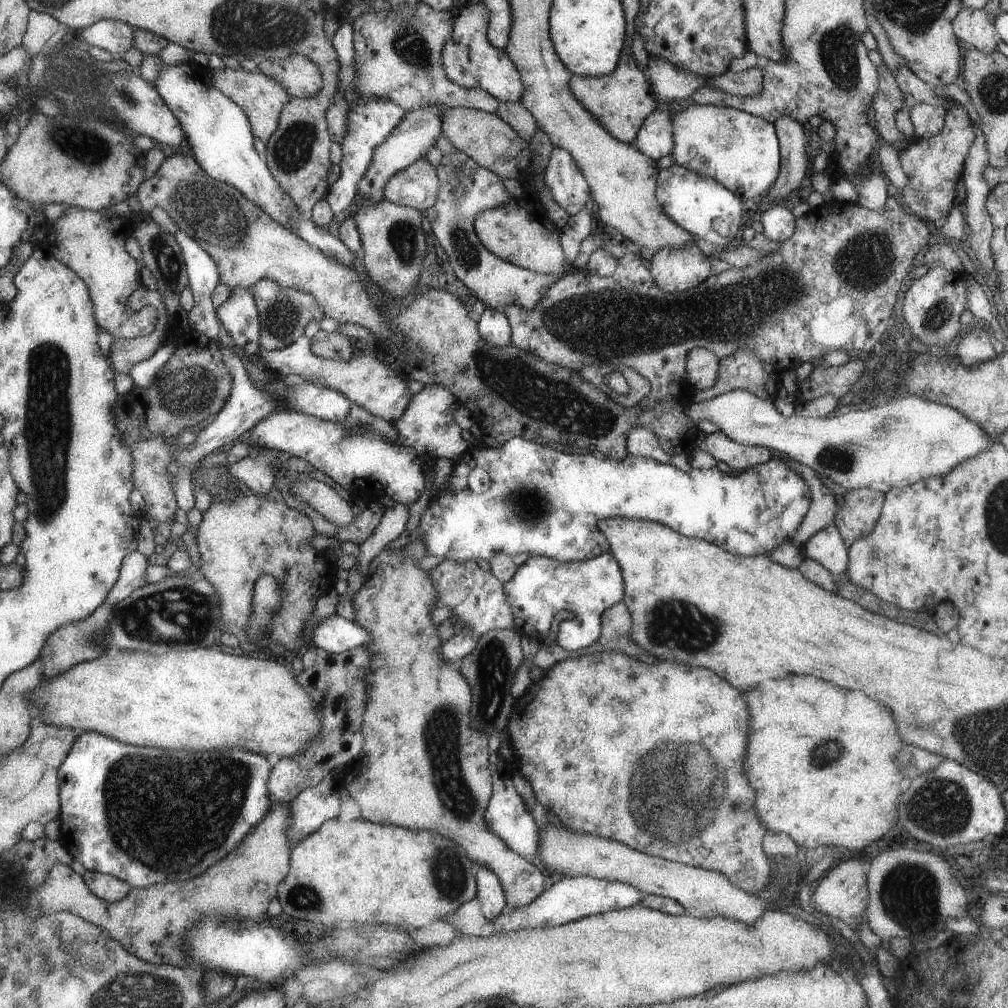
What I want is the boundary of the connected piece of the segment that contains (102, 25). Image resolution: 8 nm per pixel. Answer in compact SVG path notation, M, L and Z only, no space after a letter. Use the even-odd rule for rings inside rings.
M104 19L81 31L89 45L98 46L116 57L133 46L134 28L120 19Z

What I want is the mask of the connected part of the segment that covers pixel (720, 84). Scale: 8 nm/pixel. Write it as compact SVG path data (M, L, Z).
M762 63L743 71L728 70L721 75L711 77L710 80L707 80L706 85L741 97L757 95L763 91Z

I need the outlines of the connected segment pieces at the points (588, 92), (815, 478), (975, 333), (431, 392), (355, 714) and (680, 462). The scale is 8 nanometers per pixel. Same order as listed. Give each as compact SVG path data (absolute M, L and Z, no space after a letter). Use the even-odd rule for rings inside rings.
M626 52L622 53L620 62L610 74L599 77L572 74L570 86L574 96L599 120L599 123L606 127L611 135L628 144L632 144L637 138L638 131L656 108L654 92L650 88L646 74Z
M786 458L785 461L791 469L802 475L810 484L811 499L813 500L810 511L805 516L798 532L789 538L799 550L803 551L806 541L811 536L830 525L836 526L836 513L841 504L837 503L835 494L822 482L820 475L813 468L794 459Z
M974 327L960 340L956 358L965 367L975 367L996 356L996 350L990 344L988 332Z
M429 384L418 394L412 395L406 407L405 414L394 422L397 436L390 442L413 448L419 455L430 458L447 458L454 460L456 455L466 452L468 444L465 438L460 436L458 422L455 421L455 413L460 408L460 400L446 385Z
M311 643L304 650L304 670L298 674L297 681L309 693L312 692L317 702L317 713L323 720L323 728L306 751L294 755L292 759L276 759L268 782L272 806L292 802L305 788L314 788L342 764L349 770L350 763L365 744L364 714L369 699L365 678L371 665L370 653L364 647L354 647L334 654Z
M646 426L635 427L628 435L628 451L635 457L644 457L652 459L662 464L669 464L676 468L682 469L682 472L690 472L688 458L684 454L671 454L666 452L659 443L658 436L648 430Z

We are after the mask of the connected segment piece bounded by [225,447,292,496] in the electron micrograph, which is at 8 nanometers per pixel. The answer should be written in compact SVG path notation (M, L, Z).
M264 447L257 455L227 464L225 471L234 479L250 486L258 496L264 496L273 487L277 465L291 456L286 451Z

